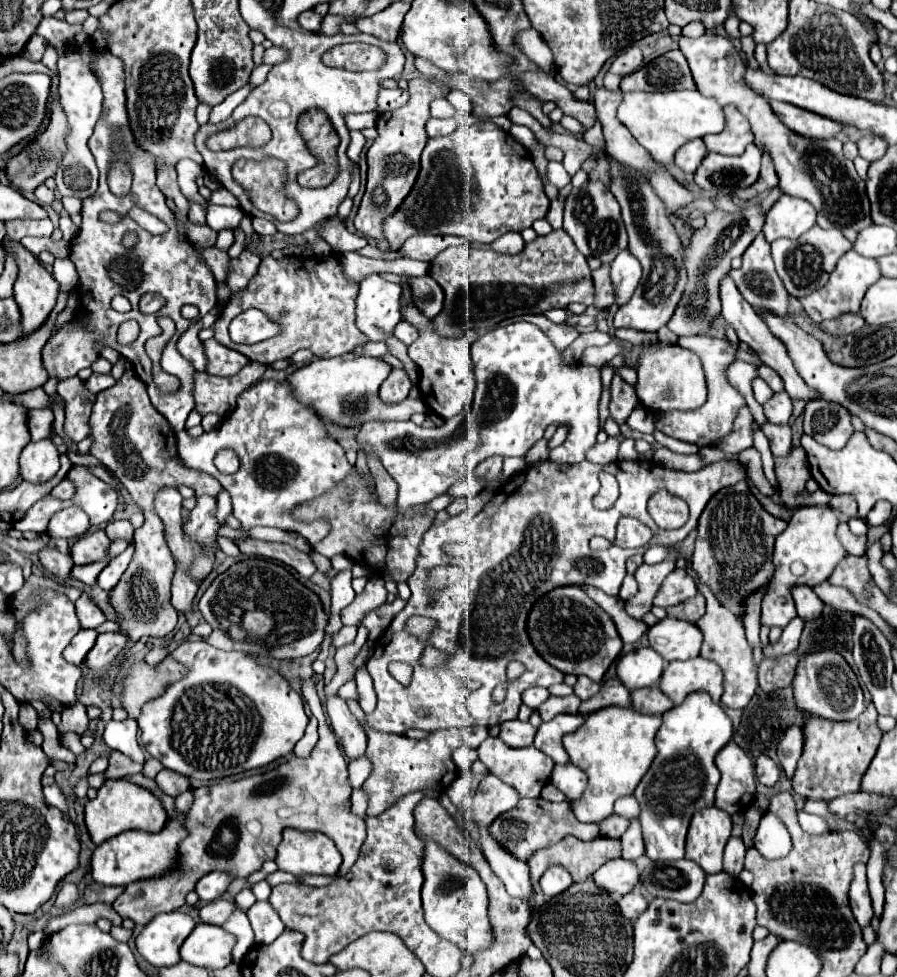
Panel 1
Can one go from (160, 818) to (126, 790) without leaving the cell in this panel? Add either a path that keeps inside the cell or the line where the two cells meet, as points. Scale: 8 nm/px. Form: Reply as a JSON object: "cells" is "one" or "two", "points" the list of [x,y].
{"cells":"one","points":[[156,809]]}

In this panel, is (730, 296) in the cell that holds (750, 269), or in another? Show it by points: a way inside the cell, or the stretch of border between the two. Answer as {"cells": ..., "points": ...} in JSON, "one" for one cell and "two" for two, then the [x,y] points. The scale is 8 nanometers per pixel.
{"cells":"two","points":[[730,273],[743,298],[764,319]]}

